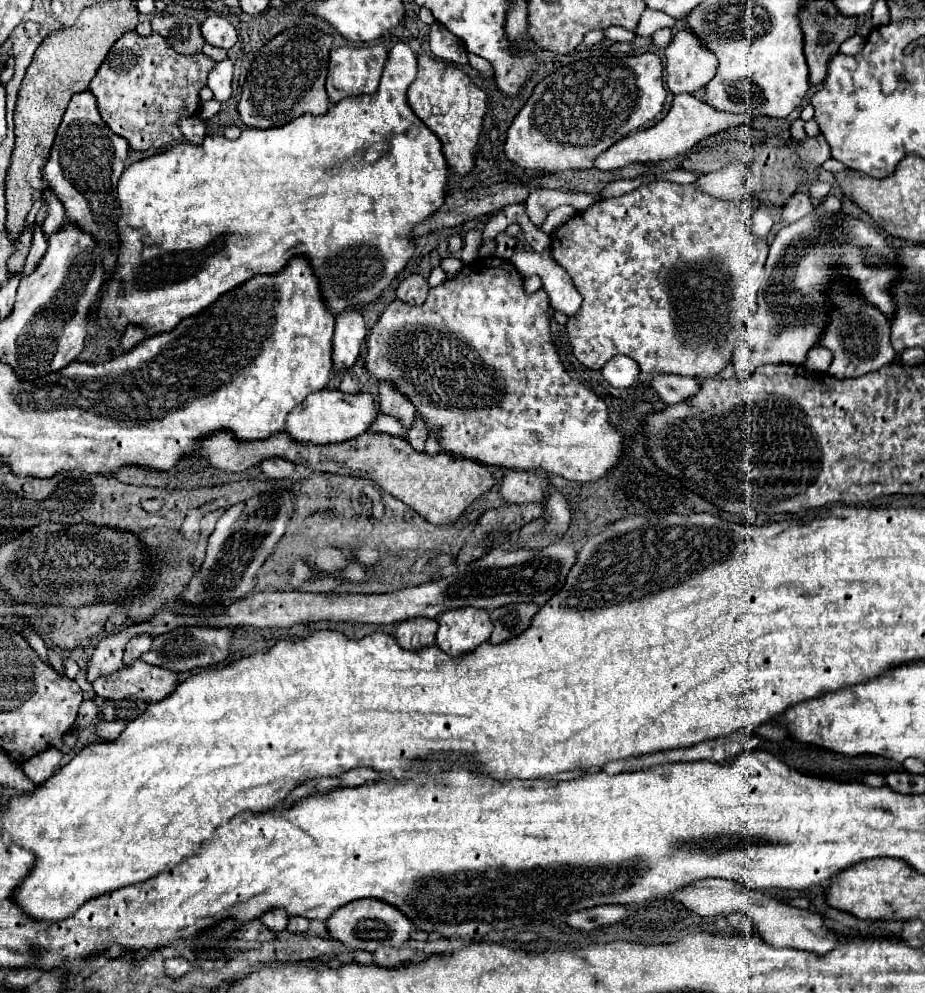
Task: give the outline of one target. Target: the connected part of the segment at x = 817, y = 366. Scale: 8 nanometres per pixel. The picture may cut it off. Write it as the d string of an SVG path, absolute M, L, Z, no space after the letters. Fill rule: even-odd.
M815 346L807 352L805 356L805 364L803 368L809 368L809 370L815 370L815 372L827 372L831 364L831 352L823 346Z

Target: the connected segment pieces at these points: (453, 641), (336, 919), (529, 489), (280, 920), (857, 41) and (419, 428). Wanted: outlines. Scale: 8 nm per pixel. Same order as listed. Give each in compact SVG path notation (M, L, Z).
M455 608L443 612L439 618L437 646L449 656L471 652L479 644L487 642L493 624L489 612L483 608Z
M361 898L357 902L349 902L341 910L333 912L333 916L327 920L327 928L329 928L331 938L343 942L347 948L375 952L381 946L393 946L393 948L405 946L409 942L413 922L401 910L393 908L391 904L385 904L383 900Z
M503 470L499 494L505 502L543 502L547 492L547 478L535 470Z
M271 908L269 912L265 912L261 916L261 922L275 932L283 932L287 928L287 920L289 920L289 916L283 908Z
M851 36L849 40L845 40L843 44L841 44L841 54L857 54L857 52L861 52L861 48L863 48L863 36Z
M416 416L413 426L407 433L407 440L415 448L415 450L424 451L425 442L427 440L427 425L424 420Z

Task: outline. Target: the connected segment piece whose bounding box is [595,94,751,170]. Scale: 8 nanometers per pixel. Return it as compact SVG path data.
M677 94L673 100L673 106L669 110L669 114L655 124L653 128L647 130L639 130L623 140L619 140L617 144L613 144L609 150L605 150L597 162L595 168L599 170L615 170L615 168L623 168L627 164L633 162L659 162L659 160L667 160L667 158L675 158L683 152L687 152L691 146L695 146L699 140L717 134L721 130L727 130L731 126L743 126L751 120L751 114L727 114L727 112L719 112L715 108L711 108L709 104L697 100L693 94Z

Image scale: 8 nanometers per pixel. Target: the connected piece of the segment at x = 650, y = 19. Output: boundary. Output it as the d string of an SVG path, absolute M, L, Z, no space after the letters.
M645 10L641 20L639 20L639 28L637 34L639 36L651 36L653 32L665 28L665 26L675 26L677 20L673 20L671 16L667 16L665 12L657 12L657 10Z

